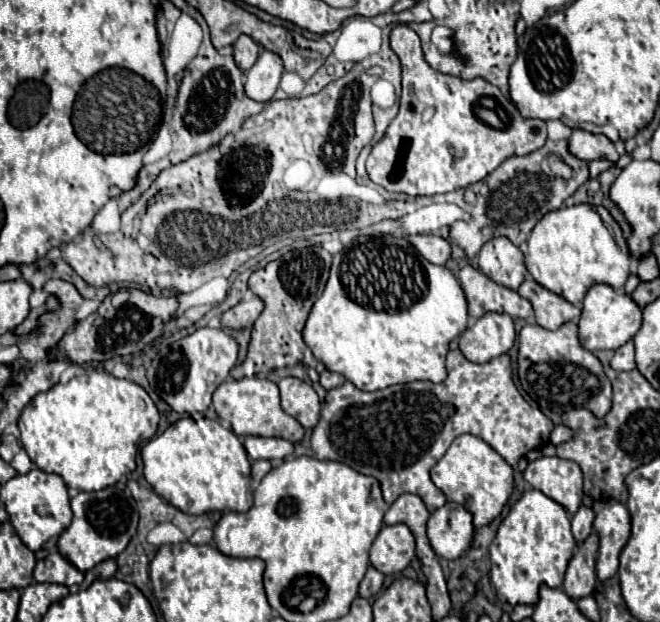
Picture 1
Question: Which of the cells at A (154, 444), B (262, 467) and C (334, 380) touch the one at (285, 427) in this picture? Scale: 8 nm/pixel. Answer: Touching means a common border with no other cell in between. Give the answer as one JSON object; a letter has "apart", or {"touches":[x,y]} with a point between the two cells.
{"A":{"touches":[229,428]},"B":"apart","C":"apart"}

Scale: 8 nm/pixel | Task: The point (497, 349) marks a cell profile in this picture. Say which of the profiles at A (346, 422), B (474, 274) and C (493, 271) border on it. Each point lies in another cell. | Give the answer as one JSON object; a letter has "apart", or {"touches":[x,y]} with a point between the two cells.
{"A":{"touches":[481,362]},"B":{"touches":[496,312]},"C":"apart"}

